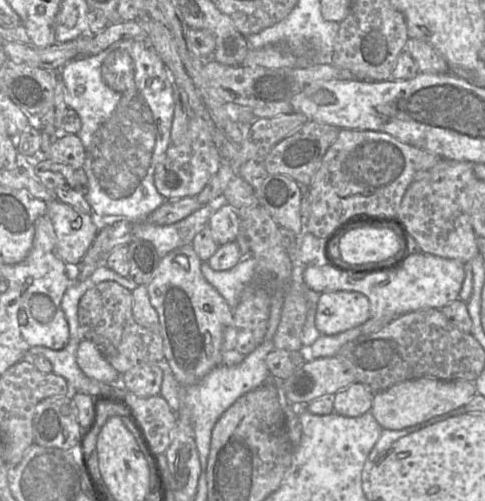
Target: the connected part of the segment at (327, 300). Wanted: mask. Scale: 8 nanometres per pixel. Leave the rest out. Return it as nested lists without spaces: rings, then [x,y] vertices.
[[[324,292],[318,301],[315,324],[321,335],[336,335],[365,324],[370,317],[370,301],[361,292]]]

